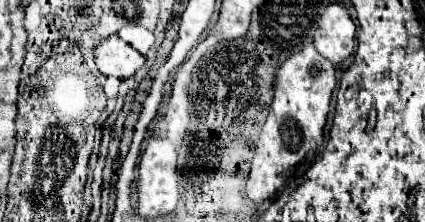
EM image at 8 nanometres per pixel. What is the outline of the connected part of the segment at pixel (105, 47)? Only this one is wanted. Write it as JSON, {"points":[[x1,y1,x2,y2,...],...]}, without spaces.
{"points":[[119,36,105,38,95,46,93,52,97,70,105,76,115,76,119,80,133,76,145,64,145,56,131,48,127,42,123,42]]}

